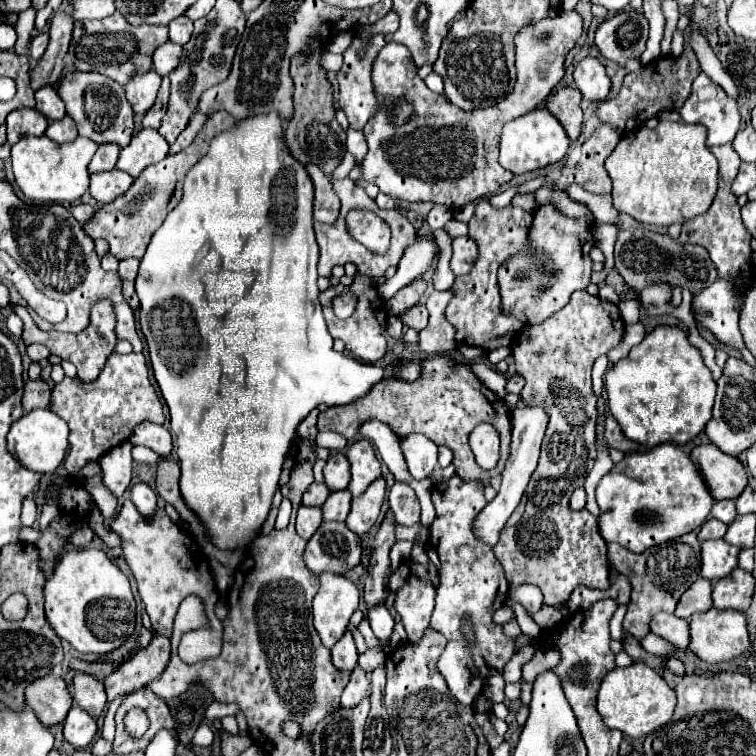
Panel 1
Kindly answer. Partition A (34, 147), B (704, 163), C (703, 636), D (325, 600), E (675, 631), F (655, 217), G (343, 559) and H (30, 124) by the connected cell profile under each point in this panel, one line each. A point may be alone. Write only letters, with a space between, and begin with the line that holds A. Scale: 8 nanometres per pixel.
A
B F
C
D
E
G
H

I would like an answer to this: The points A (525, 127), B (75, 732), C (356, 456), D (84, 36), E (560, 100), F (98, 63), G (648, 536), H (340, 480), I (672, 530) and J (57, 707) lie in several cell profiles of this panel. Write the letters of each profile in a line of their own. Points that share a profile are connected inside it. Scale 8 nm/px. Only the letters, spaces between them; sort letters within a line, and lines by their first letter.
A
B
C
D F
E
G I
H
J

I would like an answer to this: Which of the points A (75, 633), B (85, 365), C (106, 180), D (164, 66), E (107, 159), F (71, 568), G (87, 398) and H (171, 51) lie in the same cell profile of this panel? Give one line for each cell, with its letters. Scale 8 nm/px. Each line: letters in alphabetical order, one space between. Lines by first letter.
A F
B
C
D H
E
G

